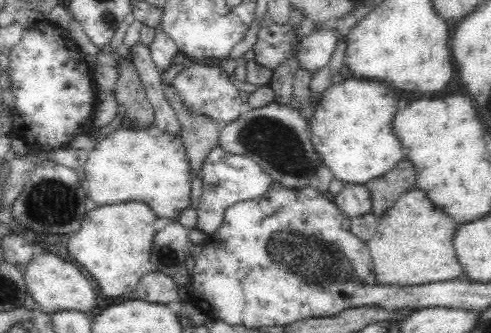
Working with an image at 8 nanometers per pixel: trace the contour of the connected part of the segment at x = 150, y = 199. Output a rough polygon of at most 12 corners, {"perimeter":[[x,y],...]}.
{"perimeter":[[121,126],[80,170],[96,208],[190,205],[184,143]]}

